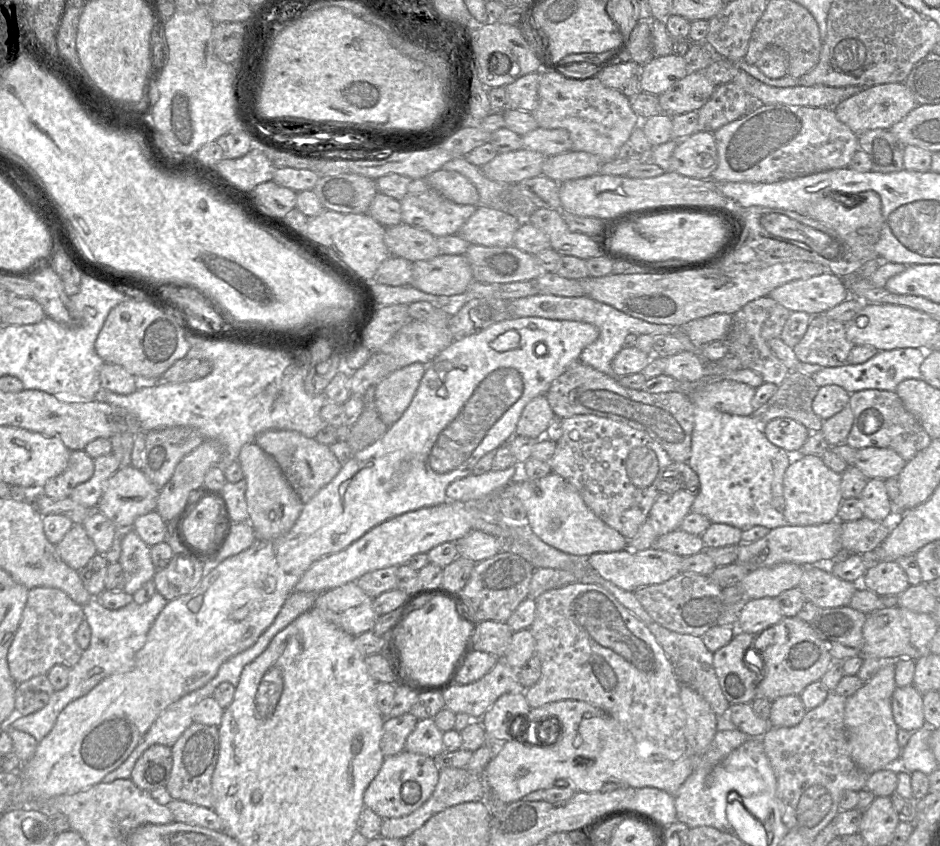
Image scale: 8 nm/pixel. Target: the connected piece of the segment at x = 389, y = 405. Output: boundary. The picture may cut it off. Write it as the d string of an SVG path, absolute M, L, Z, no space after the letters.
M412 363L393 371L375 386L376 407L381 420L388 427L397 422L410 406L426 369L427 365Z

